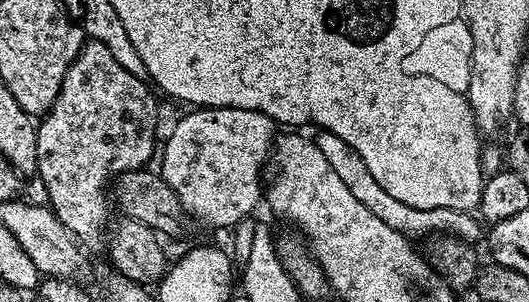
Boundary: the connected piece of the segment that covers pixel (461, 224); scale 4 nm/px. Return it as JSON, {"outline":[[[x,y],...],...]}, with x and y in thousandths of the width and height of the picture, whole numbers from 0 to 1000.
{"outline":[[[605,434],[601,447],[594,454],[594,470],[607,497],[607,510],[614,510],[622,550],[629,550],[629,566],[645,586],[645,603],[652,603],[652,616],[660,616],[662,636],[696,695],[705,695],[705,709],[713,709],[713,722],[720,722],[720,735],[728,735],[728,748],[743,748],[743,762],[760,768],[771,788],[807,778],[813,785],[817,775],[866,781],[868,791],[885,801],[898,801],[898,791],[904,788],[907,732],[892,705],[866,702],[847,689],[788,695],[788,682],[766,682],[766,669],[750,669],[750,656],[728,642],[728,629],[720,629],[720,616],[713,616],[713,589],[705,589],[705,576],[698,576],[690,536],[682,536],[682,523],[675,510],[675,497],[662,490],[652,467],[637,457],[637,444],[628,437]]]}

